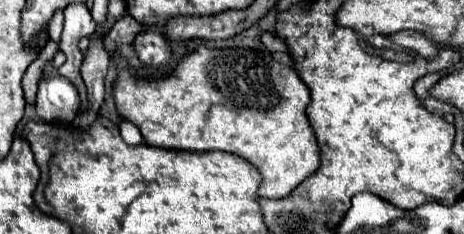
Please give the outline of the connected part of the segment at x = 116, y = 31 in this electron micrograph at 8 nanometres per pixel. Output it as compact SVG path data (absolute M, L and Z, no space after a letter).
M122 16L116 24L110 28L110 32L104 36L104 46L108 52L114 52L118 50L122 44L132 44L134 38L140 34L140 32L148 31L147 25L142 25L140 22L136 22L132 16Z

